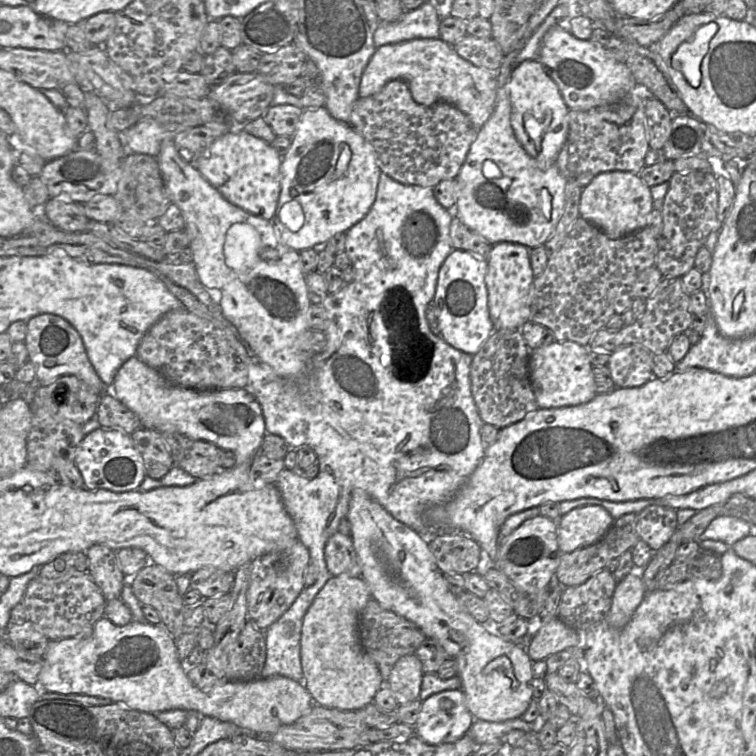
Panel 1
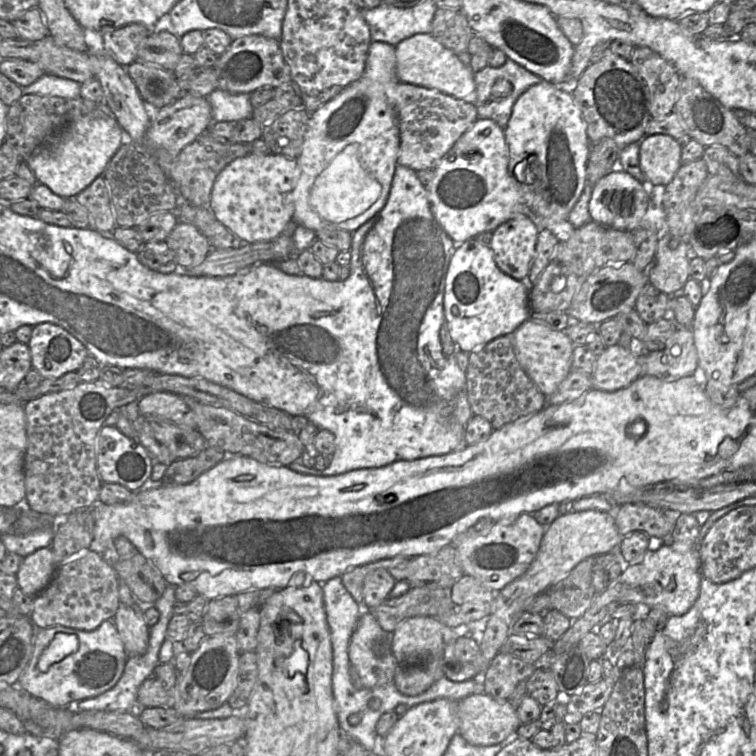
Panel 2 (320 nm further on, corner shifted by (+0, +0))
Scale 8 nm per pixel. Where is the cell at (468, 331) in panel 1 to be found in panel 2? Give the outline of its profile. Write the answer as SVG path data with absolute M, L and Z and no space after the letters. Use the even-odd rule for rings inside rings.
M475 239L464 241L451 257L445 278L443 307L451 337L457 349L465 352L475 351L497 337L512 334L532 314L529 290L522 281L502 272L495 263L491 247L483 246Z

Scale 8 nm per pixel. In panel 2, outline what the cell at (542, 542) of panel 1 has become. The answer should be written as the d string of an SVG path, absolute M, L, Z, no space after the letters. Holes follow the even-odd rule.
M521 514L516 519L497 522L484 536L464 533L452 545L465 574L499 592L528 570L539 551L544 531L545 527L532 514Z

